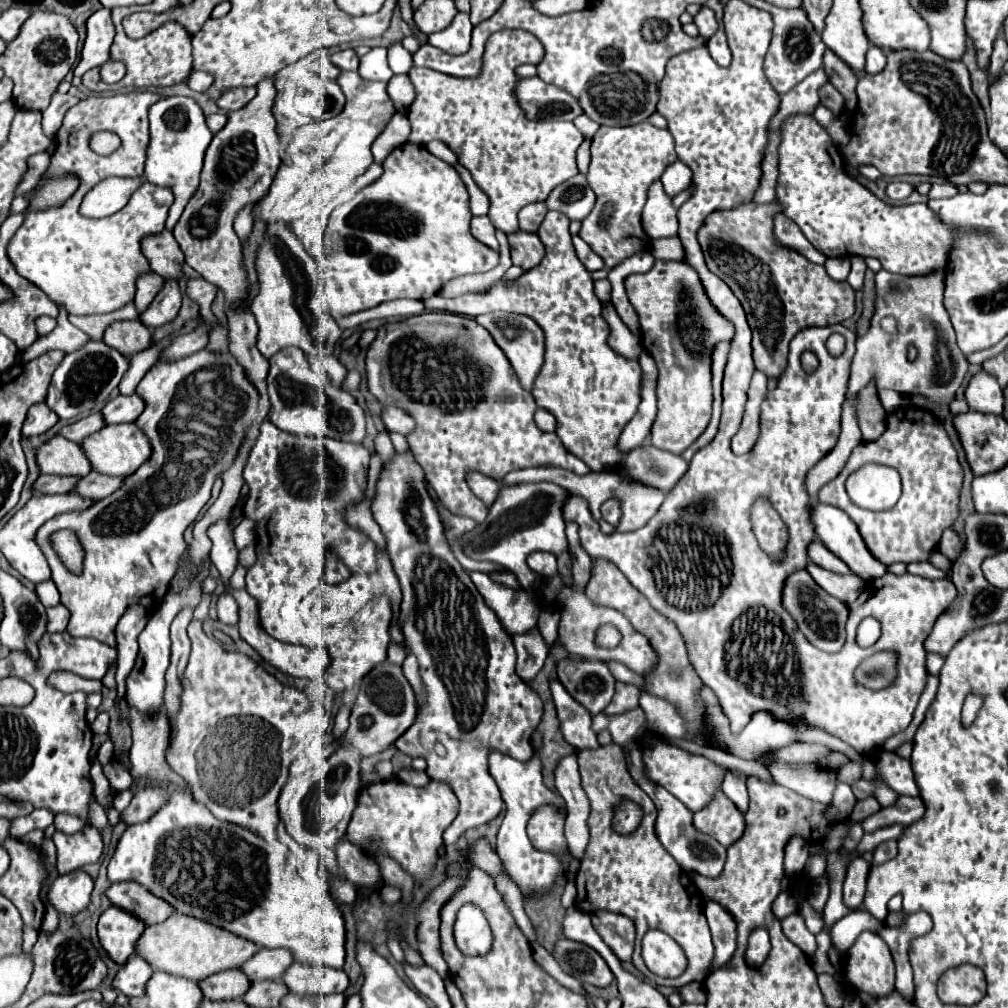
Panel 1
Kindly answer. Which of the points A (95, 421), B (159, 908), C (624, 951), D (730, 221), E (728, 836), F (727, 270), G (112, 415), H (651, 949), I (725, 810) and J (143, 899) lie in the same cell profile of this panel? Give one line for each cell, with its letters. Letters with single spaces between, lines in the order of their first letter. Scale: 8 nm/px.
A
B J
C
D F
E I
G
H

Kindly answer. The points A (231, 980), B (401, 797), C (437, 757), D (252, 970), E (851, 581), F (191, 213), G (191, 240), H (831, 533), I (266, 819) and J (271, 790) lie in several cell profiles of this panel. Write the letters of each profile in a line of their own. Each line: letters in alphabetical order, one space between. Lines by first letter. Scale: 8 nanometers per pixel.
A
B
C
D
E
F G
H
I J

